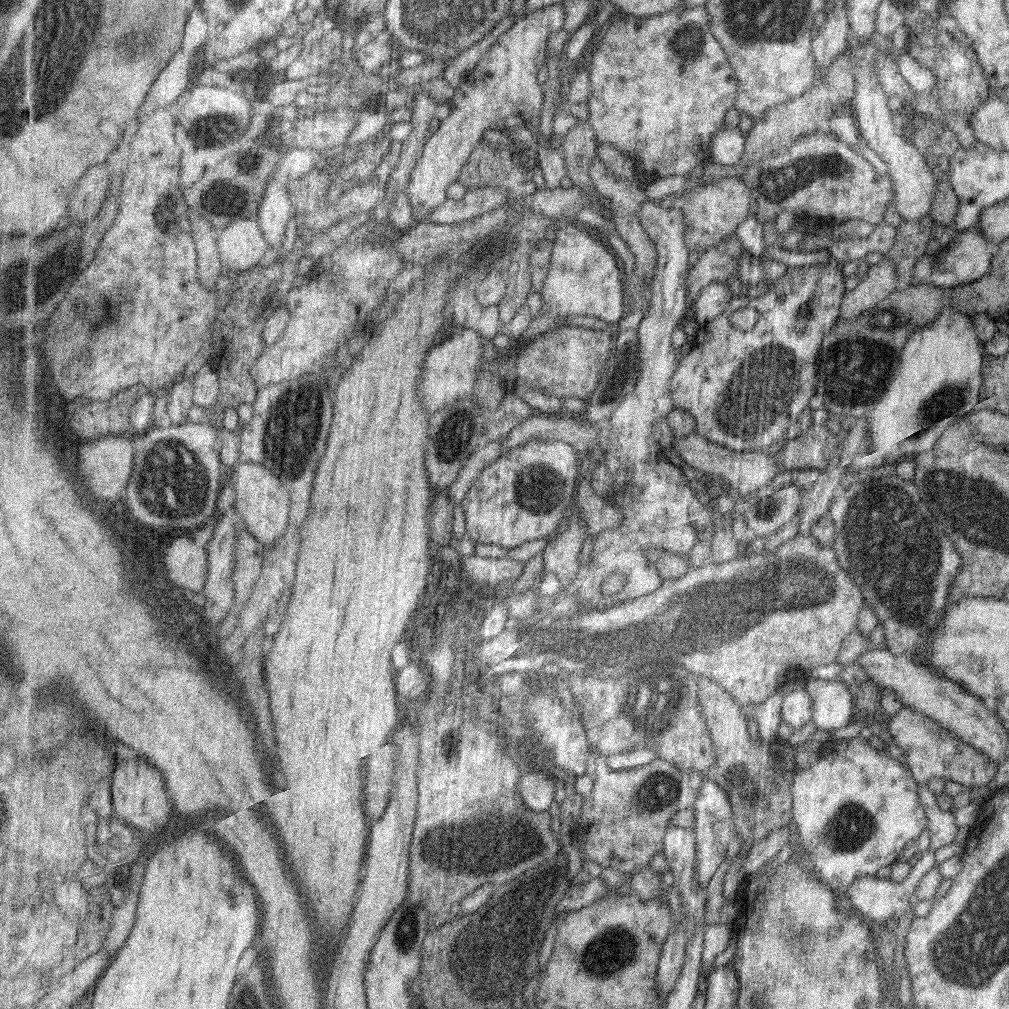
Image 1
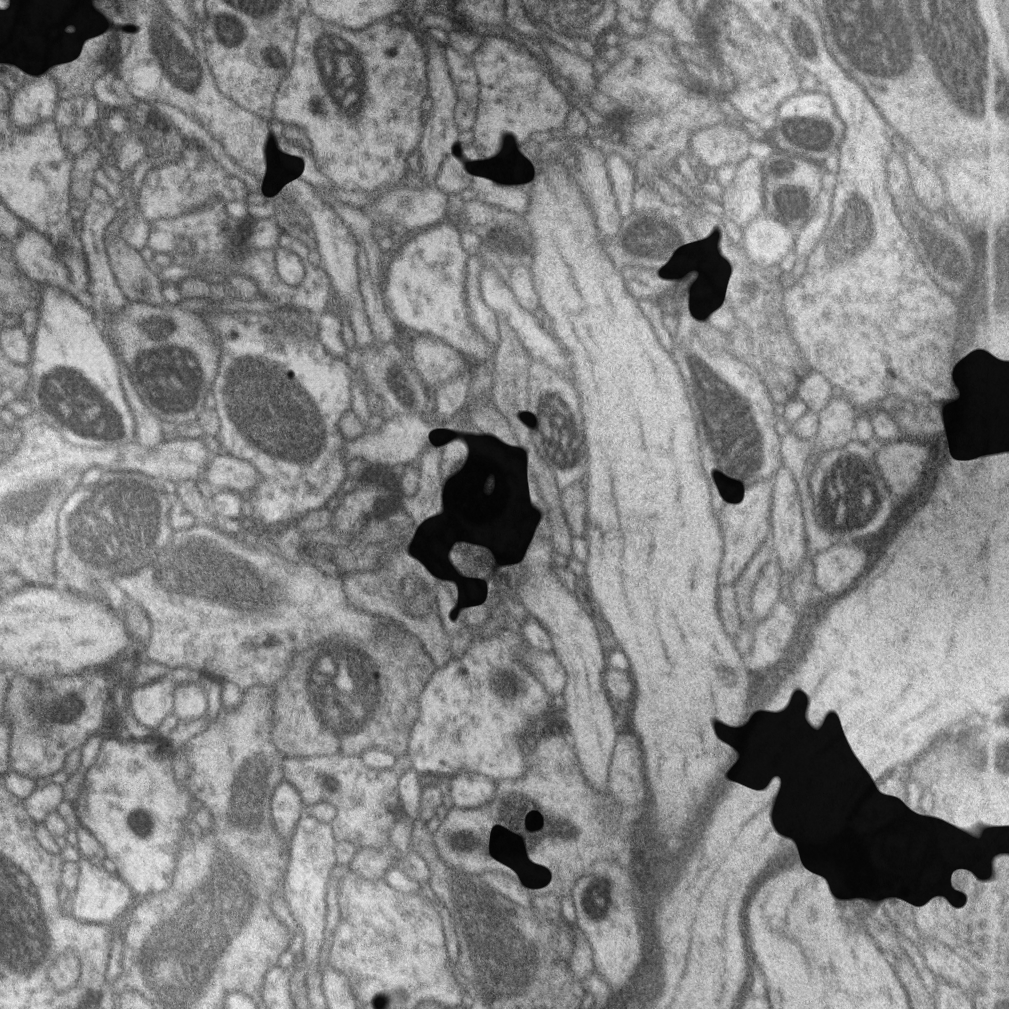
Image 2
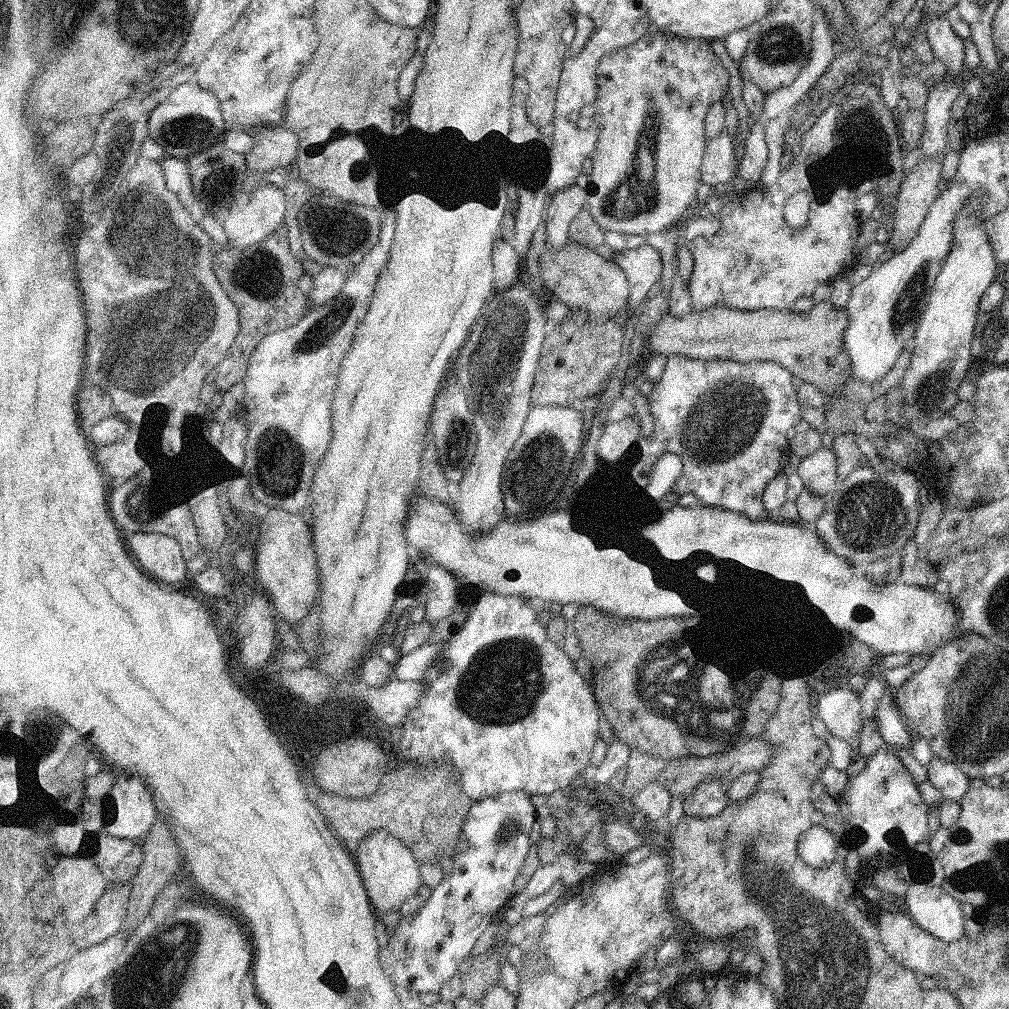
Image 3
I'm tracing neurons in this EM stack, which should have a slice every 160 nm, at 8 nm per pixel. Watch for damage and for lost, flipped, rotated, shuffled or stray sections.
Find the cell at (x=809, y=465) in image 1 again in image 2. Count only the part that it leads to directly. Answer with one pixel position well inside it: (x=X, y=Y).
(x=11, y=512)

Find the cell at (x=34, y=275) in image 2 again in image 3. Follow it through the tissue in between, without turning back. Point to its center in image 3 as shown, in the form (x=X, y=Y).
(x=1004, y=230)

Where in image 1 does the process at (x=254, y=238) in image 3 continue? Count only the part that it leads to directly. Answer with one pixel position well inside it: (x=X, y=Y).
(x=241, y=245)

